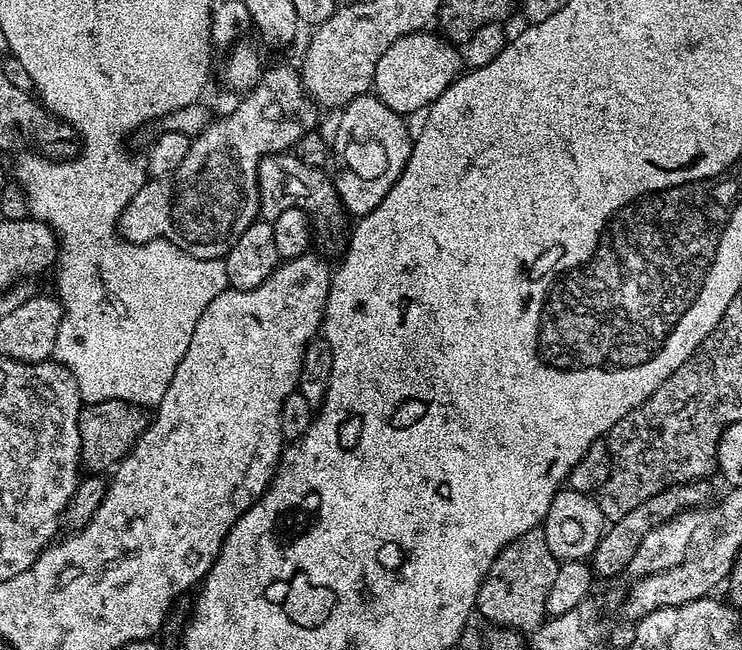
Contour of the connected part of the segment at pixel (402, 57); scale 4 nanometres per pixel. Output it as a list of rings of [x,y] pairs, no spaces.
[[[421,30],[398,38],[398,42],[394,42],[394,46],[390,46],[390,50],[386,50],[382,58],[378,58],[378,70],[374,70],[372,88],[375,96],[383,104],[390,106],[390,110],[394,110],[405,118],[411,117],[411,112],[421,111],[420,113],[423,113],[429,106],[435,105],[436,101],[451,89],[453,82],[462,72],[461,49],[453,41],[441,38],[435,31],[433,32],[432,30]]]

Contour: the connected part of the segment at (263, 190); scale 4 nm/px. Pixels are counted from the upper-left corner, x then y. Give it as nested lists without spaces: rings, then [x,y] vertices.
[[[288,152],[264,156],[258,170],[260,216],[274,218],[282,210],[301,208],[310,216],[320,216],[320,220],[324,220],[324,228],[340,228],[340,224],[348,228],[350,220],[346,215],[346,206],[340,200],[333,177],[326,173],[324,168],[306,166],[306,162]]]

